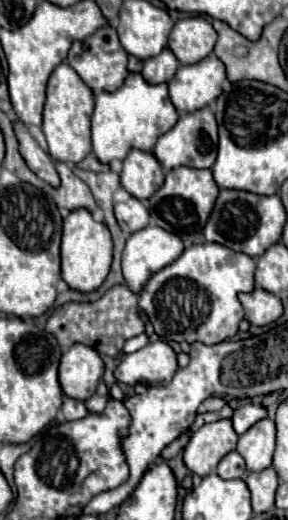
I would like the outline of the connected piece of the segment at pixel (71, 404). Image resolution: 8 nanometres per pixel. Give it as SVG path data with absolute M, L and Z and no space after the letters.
M66 398L64 404L62 404L62 414L64 414L66 420L80 420L80 418L88 416L88 410L86 410L86 404L84 402Z

